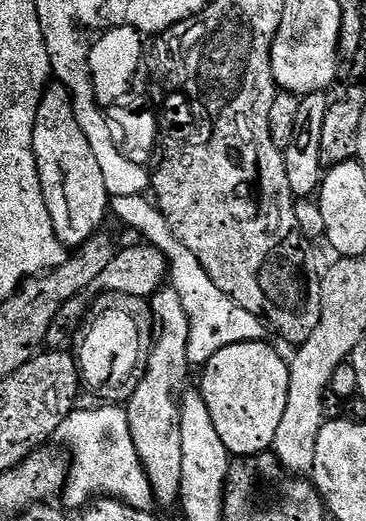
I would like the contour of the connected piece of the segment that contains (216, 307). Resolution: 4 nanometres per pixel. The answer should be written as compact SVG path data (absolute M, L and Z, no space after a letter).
M145 194L135 196L115 196L111 199L112 217L121 221L122 227L129 227L140 232L144 241L156 246L159 252L165 254L168 262L168 277L171 279L171 289L179 292L179 300L183 302L183 312L189 321L189 360L193 364L204 364L223 348L240 342L260 342L266 337L267 327L260 318L256 318L247 308L239 308L213 281L211 276L199 264L199 260L173 234L173 229L167 224L160 210Z

